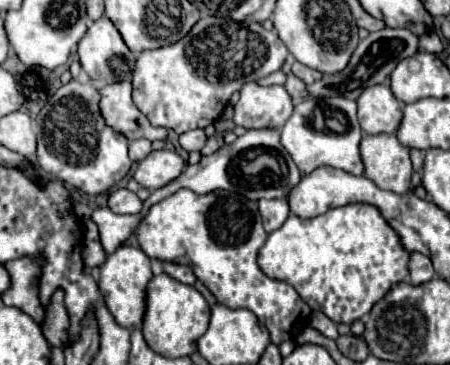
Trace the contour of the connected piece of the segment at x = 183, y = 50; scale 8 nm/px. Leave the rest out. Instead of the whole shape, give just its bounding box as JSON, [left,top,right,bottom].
[132,16,288,134]

